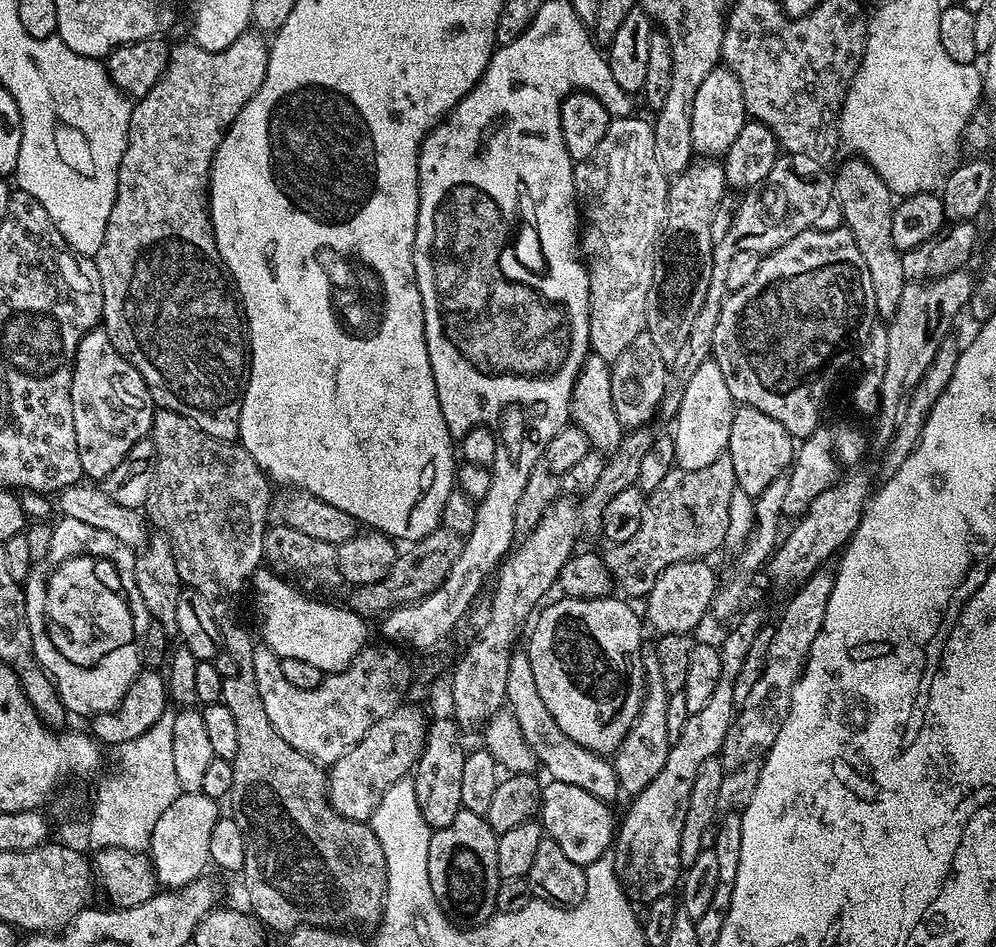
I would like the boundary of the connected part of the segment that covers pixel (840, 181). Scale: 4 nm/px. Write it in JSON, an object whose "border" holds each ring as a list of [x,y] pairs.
{"border":[[[848,158],[837,172],[834,172],[834,200],[840,204],[840,212],[844,215],[843,227],[854,238],[854,246],[858,246],[858,254],[866,258],[866,270],[870,270],[870,286],[874,286],[874,302],[876,315],[890,318],[894,310],[898,310],[898,298],[902,298],[905,286],[902,270],[902,253],[894,246],[894,238],[890,234],[890,222],[894,207],[894,194],[882,182],[882,178],[874,170],[874,166],[859,158]]]}

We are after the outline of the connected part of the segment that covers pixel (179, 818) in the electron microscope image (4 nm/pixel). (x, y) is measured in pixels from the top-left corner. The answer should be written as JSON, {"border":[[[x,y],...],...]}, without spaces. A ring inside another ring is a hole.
{"border":[[[181,792],[177,800],[170,802],[162,818],[158,818],[150,845],[150,859],[157,881],[165,889],[185,888],[205,875],[204,867],[210,864],[210,834],[214,831],[214,822],[218,822],[222,815],[220,807],[204,792]]]}

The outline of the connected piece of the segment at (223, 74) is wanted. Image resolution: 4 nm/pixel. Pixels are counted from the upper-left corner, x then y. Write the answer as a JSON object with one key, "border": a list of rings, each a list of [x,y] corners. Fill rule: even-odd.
{"border":[[[245,30],[244,33],[238,37],[232,45],[226,50],[218,50],[217,52],[207,52],[202,50],[194,42],[187,42],[188,44],[172,44],[168,54],[168,65],[162,75],[160,81],[156,83],[150,90],[150,94],[139,97],[132,105],[132,117],[130,118],[130,126],[128,127],[128,149],[122,154],[122,162],[118,170],[118,182],[116,183],[116,201],[110,210],[110,218],[106,222],[106,234],[102,238],[102,246],[96,251],[94,257],[96,261],[96,269],[100,275],[102,282],[102,298],[104,299],[104,319],[102,321],[103,327],[106,329],[108,337],[112,340],[112,345],[124,355],[135,368],[142,374],[142,378],[146,382],[146,386],[152,395],[152,403],[157,409],[168,408],[171,412],[176,412],[179,416],[185,416],[191,424],[197,424],[199,428],[206,434],[210,434],[219,440],[226,440],[229,442],[235,441],[240,434],[240,403],[244,401],[244,387],[248,385],[250,379],[250,345],[246,339],[246,321],[244,319],[244,310],[240,297],[236,290],[236,284],[232,281],[232,276],[228,273],[228,268],[224,264],[222,254],[216,245],[214,238],[214,230],[212,229],[212,217],[208,214],[208,178],[212,174],[212,159],[216,156],[217,150],[220,148],[220,143],[224,141],[224,136],[228,132],[231,124],[235,123],[238,114],[246,106],[246,102],[250,98],[254,98],[254,94],[262,86],[262,82],[266,78],[266,70],[268,69],[268,53],[270,51],[270,44],[267,39],[259,31]]]}

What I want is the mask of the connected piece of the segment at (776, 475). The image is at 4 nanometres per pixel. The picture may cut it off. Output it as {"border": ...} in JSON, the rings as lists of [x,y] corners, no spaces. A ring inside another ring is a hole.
{"border":[[[737,407],[732,414],[728,453],[734,462],[736,486],[755,498],[763,494],[770,482],[779,481],[792,467],[794,437],[774,418],[757,408]]]}

